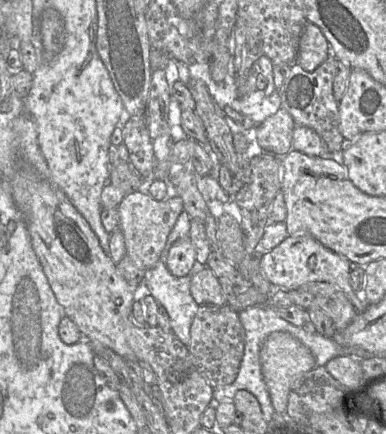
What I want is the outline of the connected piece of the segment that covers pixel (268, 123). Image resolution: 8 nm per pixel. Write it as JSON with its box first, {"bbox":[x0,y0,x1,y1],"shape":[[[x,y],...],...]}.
{"bbox":[257,108,295,154],"shape":[[[280,108],[257,126],[257,142],[269,154],[288,154],[293,151],[291,148],[295,127],[292,116]]]}

